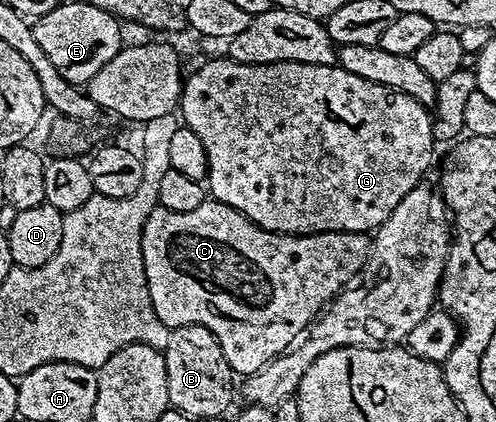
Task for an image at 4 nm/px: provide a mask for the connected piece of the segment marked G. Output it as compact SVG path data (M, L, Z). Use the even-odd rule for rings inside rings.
M228 57L222 59L213 59L202 62L202 65L197 70L194 70L188 78L184 80L181 88L181 101L179 104L179 115L183 120L184 126L191 129L191 133L195 133L195 137L199 137L199 141L203 143L203 149L207 153L207 191L216 202L227 205L231 209L235 209L239 213L243 213L243 217L250 219L254 225L261 227L264 231L277 231L280 235L317 235L321 231L359 231L362 233L372 232L380 223L387 221L387 217L391 217L391 213L395 209L395 205L399 205L399 201L403 201L403 197L407 197L407 193L411 193L411 189L422 186L425 175L425 170L429 167L429 162L433 159L433 146L435 140L433 137L433 120L431 111L428 106L424 107L419 100L416 99L416 94L399 91L395 87L388 87L386 83L376 83L370 79L359 77L355 73L347 73L343 68L336 65L328 67L327 65L307 65L306 63L268 63L267 65L247 65L240 63Z

